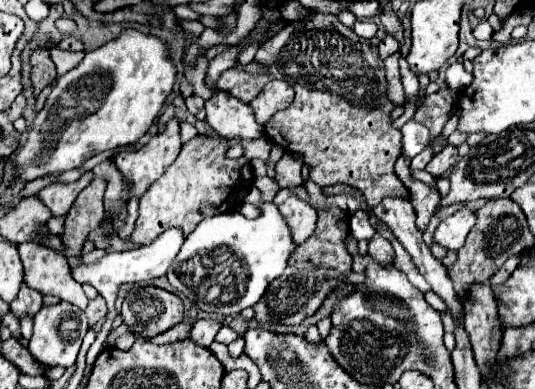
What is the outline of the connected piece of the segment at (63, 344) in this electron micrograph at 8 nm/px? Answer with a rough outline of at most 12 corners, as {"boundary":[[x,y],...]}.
{"boundary":[[70,303],[34,315],[32,357],[44,367],[72,367],[88,331]]}

